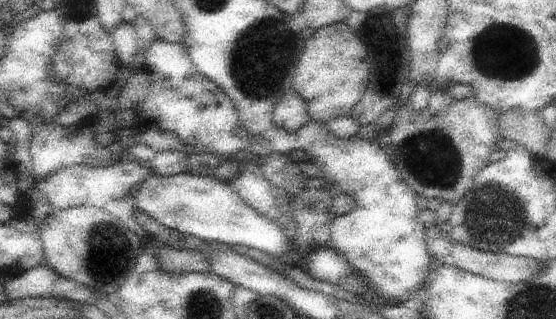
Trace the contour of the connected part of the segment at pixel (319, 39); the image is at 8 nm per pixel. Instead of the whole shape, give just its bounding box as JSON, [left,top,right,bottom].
[292,22,370,123]

